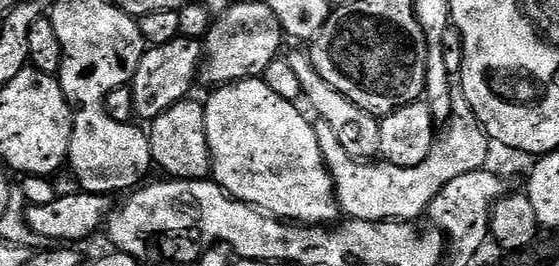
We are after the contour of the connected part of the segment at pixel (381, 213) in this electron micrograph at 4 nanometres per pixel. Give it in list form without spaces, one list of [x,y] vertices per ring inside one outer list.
[[[455,82],[450,85],[449,92],[453,112],[447,122],[450,131],[442,143],[434,143],[431,154],[418,167],[395,166],[386,160],[358,162],[351,154],[347,154],[347,150],[343,150],[335,130],[331,130],[329,124],[321,122],[316,125],[325,164],[333,175],[337,203],[346,217],[373,223],[385,220],[415,222],[419,216],[424,217],[428,213],[431,202],[449,182],[463,177],[464,174],[480,172],[488,165],[489,150],[493,144],[488,132],[479,122],[471,100],[467,98],[466,88]]]

